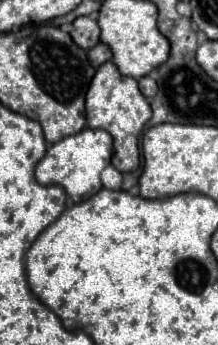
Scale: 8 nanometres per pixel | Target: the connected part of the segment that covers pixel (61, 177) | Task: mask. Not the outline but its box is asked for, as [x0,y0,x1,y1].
[36,128,112,202]

